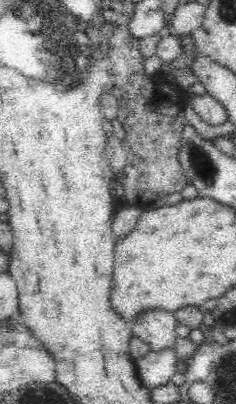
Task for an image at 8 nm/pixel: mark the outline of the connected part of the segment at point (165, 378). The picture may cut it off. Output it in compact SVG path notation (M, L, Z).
M174 349L146 352L142 358L135 361L138 379L144 387L154 387L166 384L176 372L176 353Z

